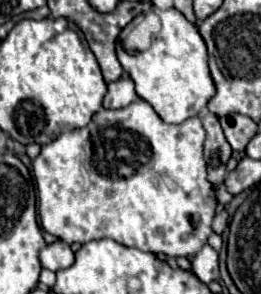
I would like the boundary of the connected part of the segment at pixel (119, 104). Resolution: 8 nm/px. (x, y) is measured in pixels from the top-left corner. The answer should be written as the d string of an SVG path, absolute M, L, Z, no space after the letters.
M124 76L124 80L118 80L116 84L108 84L108 94L104 96L104 108L124 108L132 104L136 98L136 92L132 88L132 80Z

